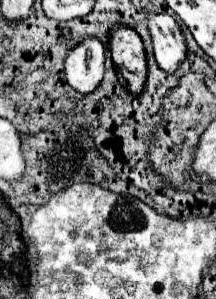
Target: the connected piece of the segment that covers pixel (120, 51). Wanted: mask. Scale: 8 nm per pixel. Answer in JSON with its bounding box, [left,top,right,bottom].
[110,26,146,96]

